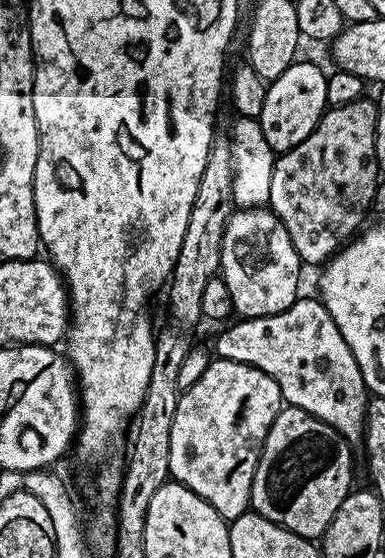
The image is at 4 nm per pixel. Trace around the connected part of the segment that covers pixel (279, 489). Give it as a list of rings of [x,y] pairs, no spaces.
[[[282,406],[253,474],[252,510],[299,537],[320,540],[354,486],[353,455],[349,451],[351,445],[331,425],[298,407]]]

